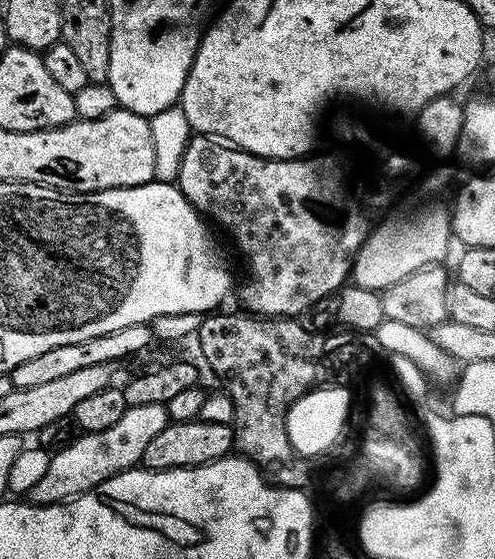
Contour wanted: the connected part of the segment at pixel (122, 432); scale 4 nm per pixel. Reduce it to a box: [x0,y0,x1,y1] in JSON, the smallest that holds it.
[26,403,168,505]

